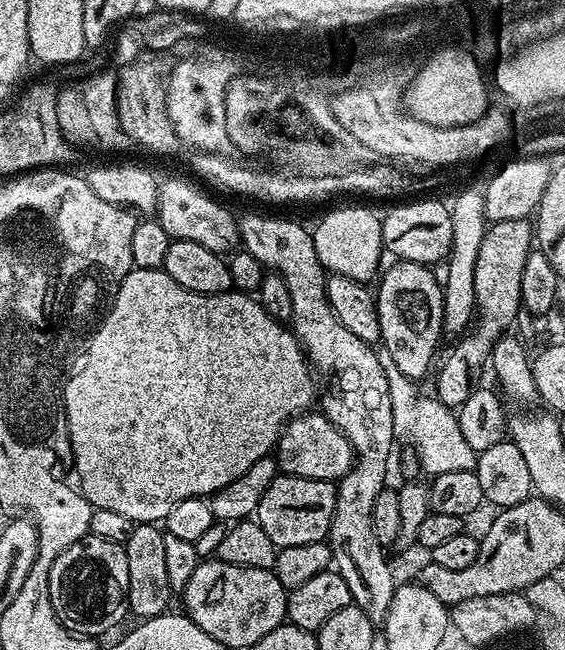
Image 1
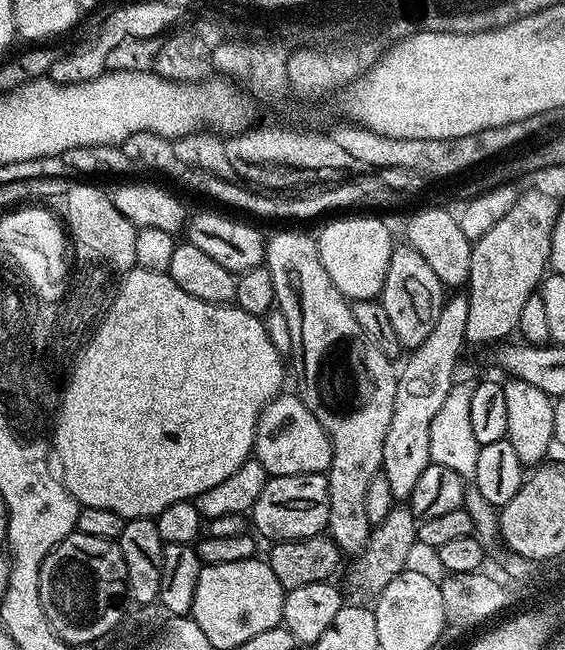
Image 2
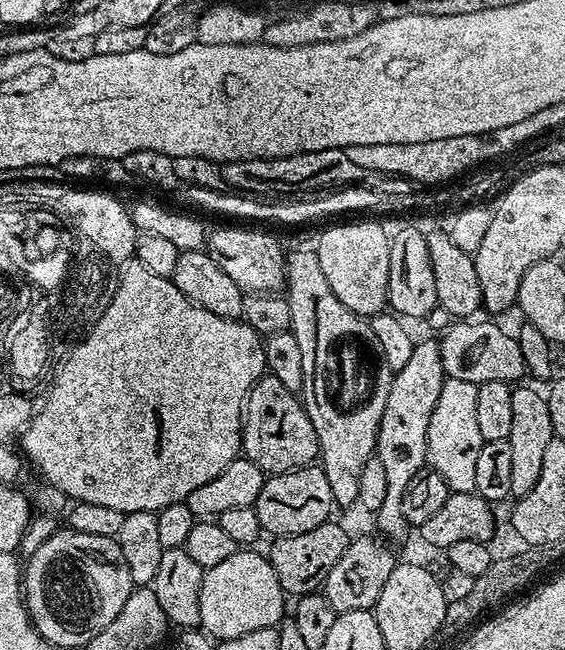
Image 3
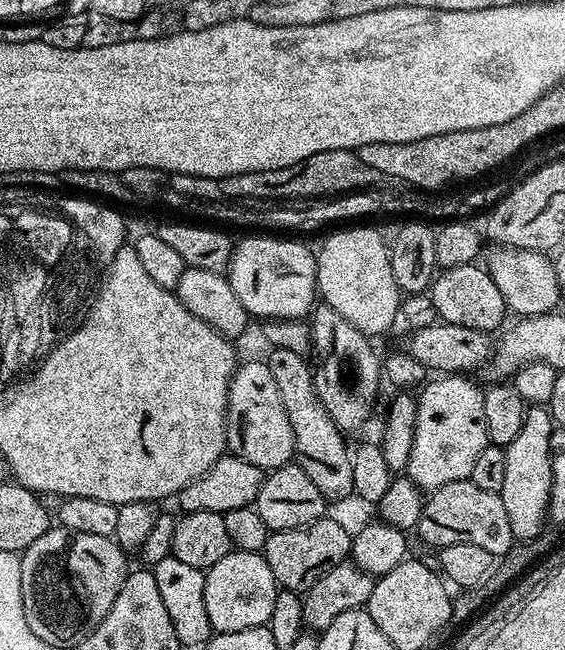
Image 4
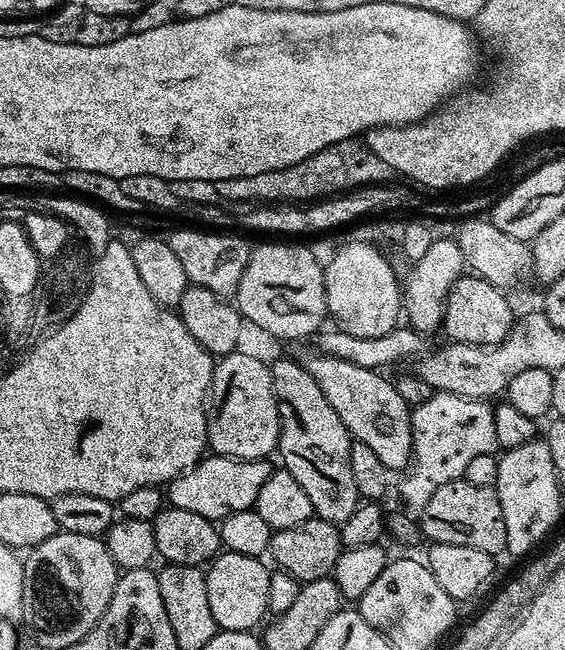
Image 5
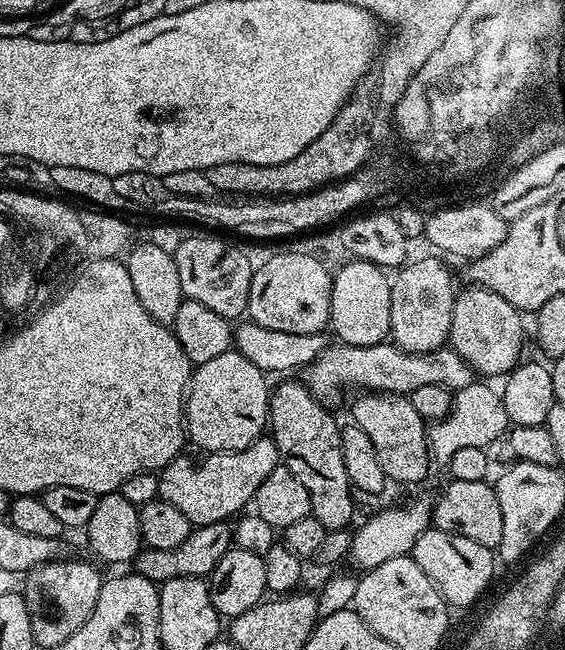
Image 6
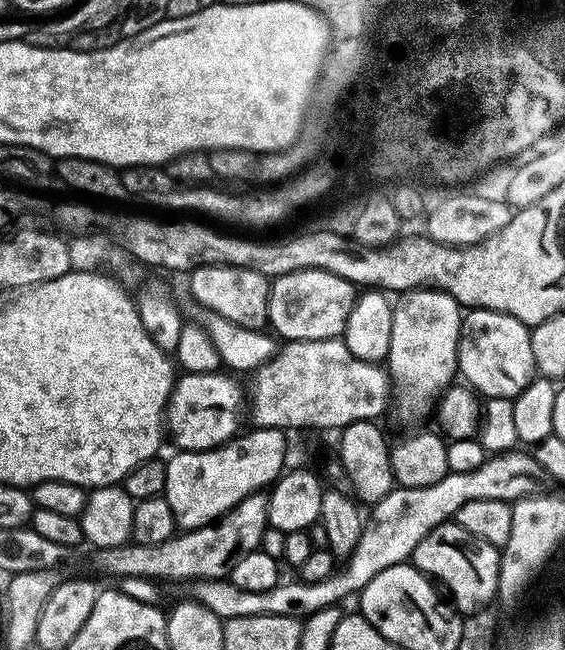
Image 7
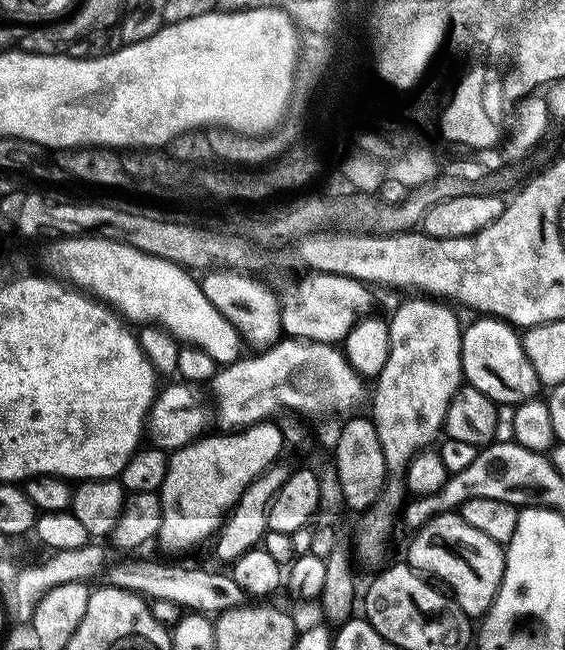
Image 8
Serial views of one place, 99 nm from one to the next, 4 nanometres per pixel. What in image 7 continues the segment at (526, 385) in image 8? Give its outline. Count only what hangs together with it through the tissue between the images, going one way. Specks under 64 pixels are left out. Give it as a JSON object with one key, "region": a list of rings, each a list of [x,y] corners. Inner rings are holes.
{"region":[[[469,307],[460,322],[456,362],[459,375],[465,376],[463,379],[467,387],[486,398],[497,396],[512,400],[519,396],[536,372],[529,325],[514,318],[509,312]]]}

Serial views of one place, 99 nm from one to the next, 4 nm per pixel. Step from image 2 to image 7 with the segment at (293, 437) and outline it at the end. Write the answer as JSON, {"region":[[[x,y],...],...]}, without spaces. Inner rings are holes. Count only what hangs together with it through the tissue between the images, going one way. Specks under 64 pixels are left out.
{"region":[[[224,370],[184,372],[172,385],[172,396],[166,409],[166,432],[177,444],[177,449],[205,452],[227,444],[241,431],[240,403],[243,400],[245,403],[246,396],[240,393],[240,384],[235,379],[239,380]]]}

